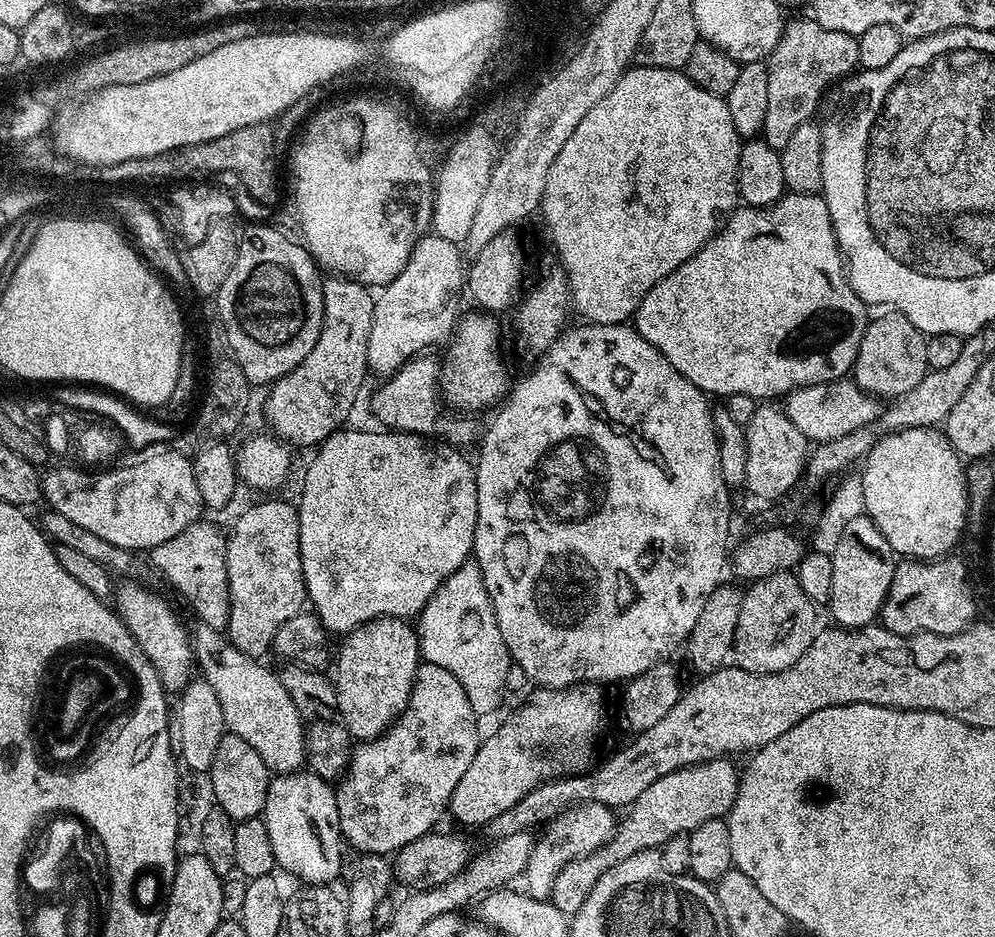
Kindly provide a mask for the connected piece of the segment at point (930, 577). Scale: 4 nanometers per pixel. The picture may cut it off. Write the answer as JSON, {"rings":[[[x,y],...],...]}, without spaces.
{"rings":[[[937,558],[927,562],[909,559],[896,579],[890,582],[879,619],[883,627],[899,636],[915,636],[918,632],[933,632],[939,636],[953,636],[962,632],[977,619],[976,600],[968,585],[968,572],[960,560]]]}

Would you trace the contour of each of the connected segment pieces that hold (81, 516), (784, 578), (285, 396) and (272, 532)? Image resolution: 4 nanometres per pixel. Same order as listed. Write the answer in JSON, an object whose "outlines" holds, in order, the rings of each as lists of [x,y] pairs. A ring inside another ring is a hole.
{"outlines":[[[[164,446],[147,455],[137,464],[124,464],[109,472],[49,467],[49,472],[42,476],[43,499],[48,499],[49,509],[60,512],[113,546],[139,550],[162,546],[174,534],[182,534],[188,524],[201,519],[202,505],[191,459],[183,451]]],[[[795,571],[772,572],[769,576],[761,577],[760,580],[751,581],[743,589],[740,598],[740,609],[732,643],[735,659],[740,659],[737,660],[739,667],[745,668],[748,672],[771,672],[793,664],[813,635],[812,619],[816,616],[816,608],[817,605],[799,585],[799,578]]],[[[332,274],[323,281],[324,286],[324,317],[322,330],[318,334],[318,342],[314,342],[314,350],[267,389],[268,418],[276,427],[275,433],[287,441],[289,445],[301,444],[311,449],[318,446],[336,429],[345,423],[348,411],[364,384],[364,375],[370,372],[368,366],[368,343],[370,342],[370,326],[372,325],[372,305],[374,296],[365,285],[359,284],[343,274]]],[[[284,500],[250,505],[232,529],[227,529],[224,570],[228,579],[227,640],[248,656],[263,657],[278,626],[298,615],[306,604],[296,508]]]]}

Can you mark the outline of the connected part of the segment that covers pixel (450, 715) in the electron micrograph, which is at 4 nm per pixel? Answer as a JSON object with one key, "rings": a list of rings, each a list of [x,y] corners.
{"rings":[[[421,663],[416,670],[408,704],[396,717],[396,723],[383,736],[355,745],[348,771],[335,789],[341,837],[360,852],[394,854],[402,846],[414,842],[414,838],[433,831],[440,811],[443,808],[445,811],[452,797],[458,778],[462,778],[480,746],[482,732],[476,729],[476,723],[477,714],[470,706],[470,698],[466,698],[466,690],[462,690],[462,682],[458,682],[450,670],[442,670],[442,666]]]}

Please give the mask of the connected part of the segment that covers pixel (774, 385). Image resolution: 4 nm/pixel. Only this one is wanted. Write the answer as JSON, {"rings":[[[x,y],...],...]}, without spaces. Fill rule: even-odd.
{"rings":[[[788,192],[774,203],[769,204],[767,208],[741,207],[733,211],[727,220],[716,235],[707,244],[703,244],[689,260],[682,262],[670,274],[666,274],[666,278],[659,280],[648,292],[644,293],[634,313],[636,332],[642,334],[642,338],[646,338],[650,346],[654,346],[661,352],[666,362],[670,362],[670,366],[678,370],[678,374],[694,382],[694,386],[698,386],[701,392],[711,394],[713,397],[716,395],[727,398],[734,394],[746,394],[757,398],[772,398],[768,396],[778,395],[780,388],[791,389],[797,382],[827,384],[847,377],[852,369],[852,361],[856,358],[856,350],[860,345],[860,334],[864,331],[866,305],[848,280],[840,243],[836,241],[834,226],[830,222],[830,210],[826,206],[823,195],[815,192]]]}

